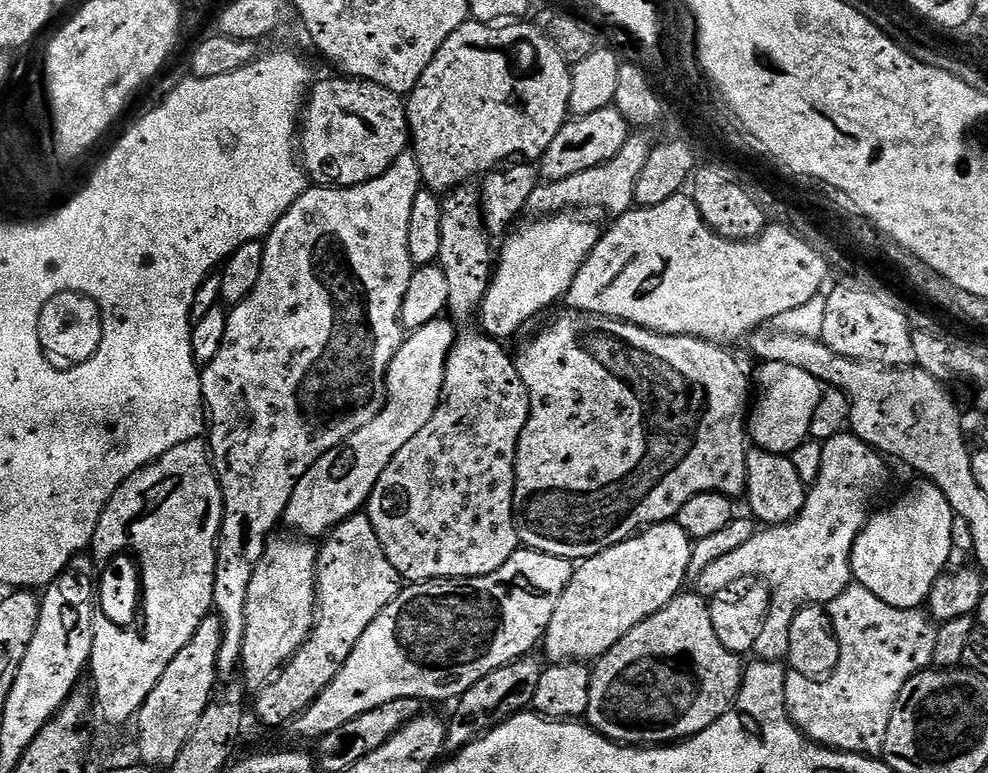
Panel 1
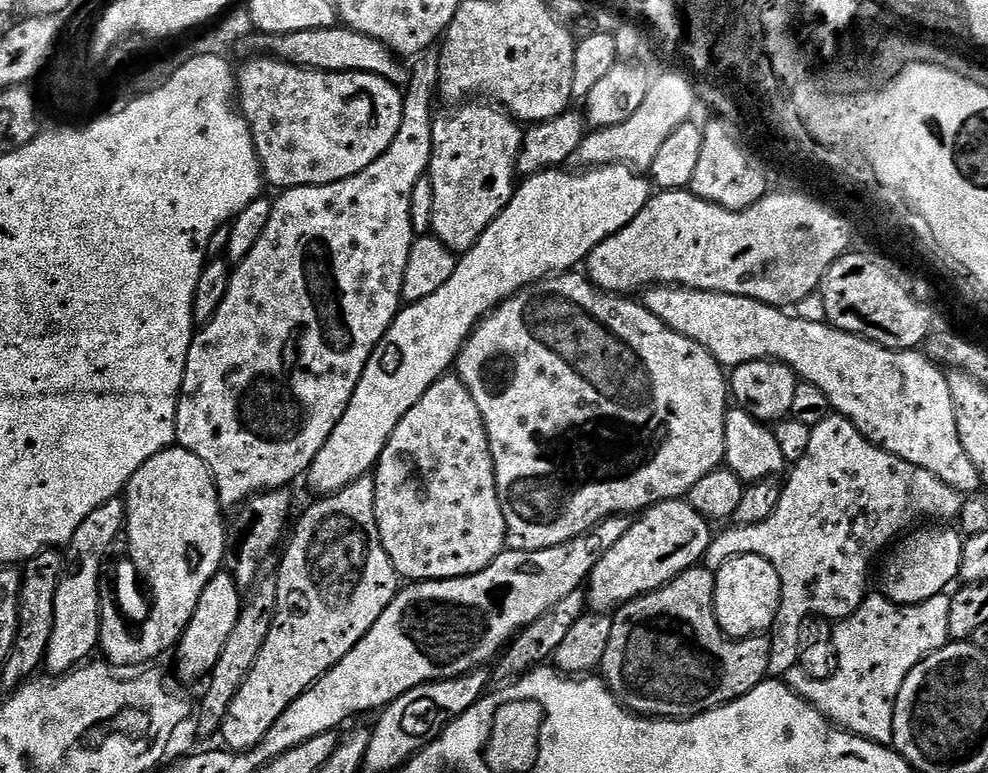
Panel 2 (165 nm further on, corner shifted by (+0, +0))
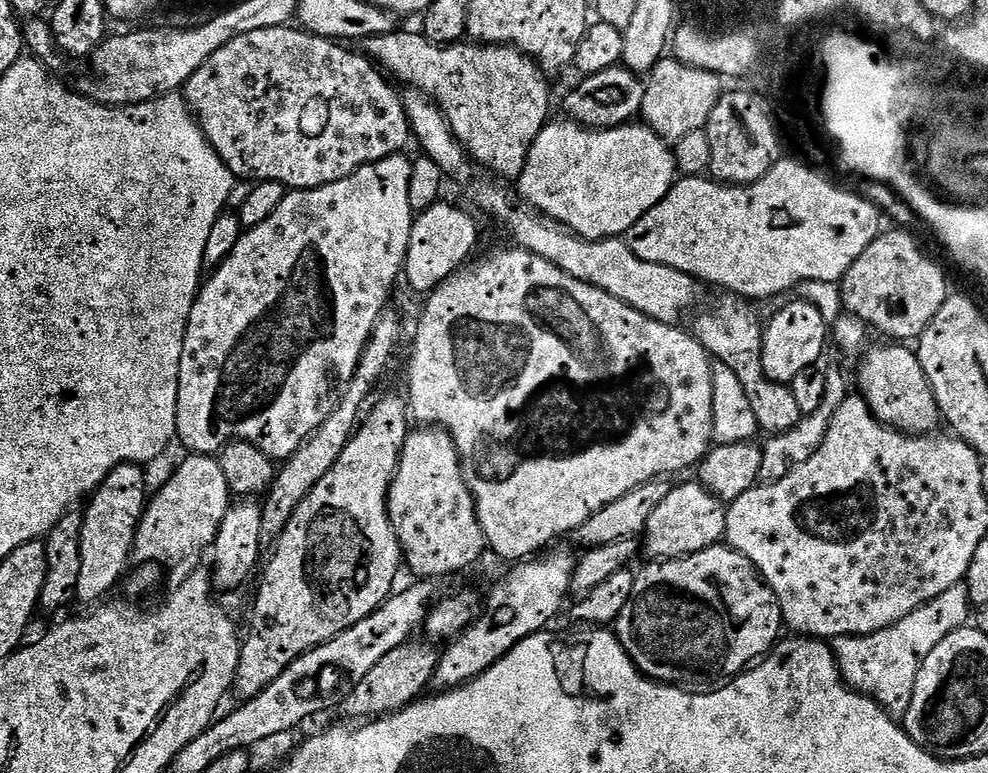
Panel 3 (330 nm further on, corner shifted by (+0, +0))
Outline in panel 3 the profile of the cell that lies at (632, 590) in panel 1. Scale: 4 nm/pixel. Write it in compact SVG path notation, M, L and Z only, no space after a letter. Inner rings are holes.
M699 482L677 483L672 492L666 494L666 499L658 506L658 510L650 514L650 522L646 522L642 533L642 548L646 556L648 552L649 561L677 560L708 548L711 544L721 543L724 540L725 526L725 501L709 494Z

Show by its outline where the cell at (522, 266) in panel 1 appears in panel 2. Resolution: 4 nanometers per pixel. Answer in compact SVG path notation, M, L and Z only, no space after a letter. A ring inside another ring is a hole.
M607 164L605 168L587 169L583 174L568 171L551 168L548 172L527 177L513 192L506 210L502 210L502 214L490 222L482 238L474 242L471 250L457 259L454 274L450 274L450 282L445 282L439 290L434 290L430 298L422 298L422 302L401 307L397 312L386 334L380 339L380 345L366 362L366 370L354 390L354 398L350 398L350 406L346 406L346 414L342 414L338 426L334 426L330 438L322 450L318 450L314 462L307 470L306 481L316 494L333 496L338 490L350 486L375 469L398 422L402 422L418 398L430 390L432 383L455 365L468 336L489 312L493 312L503 300L509 300L516 292L529 288L540 280L583 265L588 255L603 240L615 236L618 230L628 225L644 209L650 198L649 181L645 177L644 181L640 177L643 175L627 164Z

